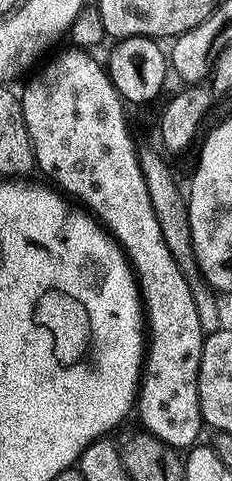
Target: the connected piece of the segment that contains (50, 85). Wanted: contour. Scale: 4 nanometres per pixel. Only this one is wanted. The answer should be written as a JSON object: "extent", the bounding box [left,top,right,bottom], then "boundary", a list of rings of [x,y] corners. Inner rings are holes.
{"extent":[19,49,207,448],"boundary":[[[68,49],[57,55],[19,94],[24,123],[31,136],[34,163],[38,171],[51,178],[63,194],[83,205],[108,231],[123,254],[129,257],[126,259],[137,275],[137,289],[147,327],[145,364],[137,391],[135,414],[141,417],[145,425],[142,426],[144,433],[154,434],[168,446],[189,448],[200,439],[197,437],[203,431],[197,385],[199,360],[203,356],[207,332],[199,320],[199,308],[195,308],[195,296],[189,287],[189,279],[163,240],[163,228],[159,228],[140,166],[139,148],[135,146],[129,130],[125,102],[112,84],[107,70],[92,57],[92,53],[84,49]]]}

